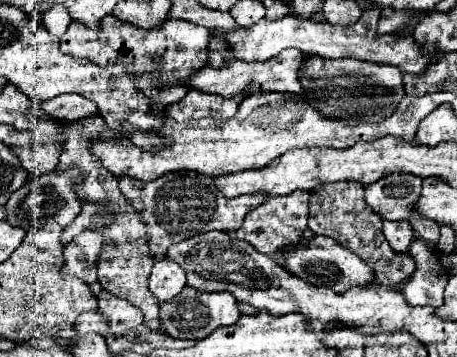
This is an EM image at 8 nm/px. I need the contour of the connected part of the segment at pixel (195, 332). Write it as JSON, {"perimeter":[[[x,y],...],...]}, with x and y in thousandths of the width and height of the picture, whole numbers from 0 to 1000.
{"perimeter":[[[405,804],[400,821],[379,832],[379,843],[348,849],[352,927],[361,927],[365,938],[374,938],[383,950],[427,950],[427,955],[449,950],[475,916],[510,910],[523,888],[527,888],[527,877],[519,866],[519,838],[497,815],[453,821],[453,815],[431,815],[422,804]]]}

